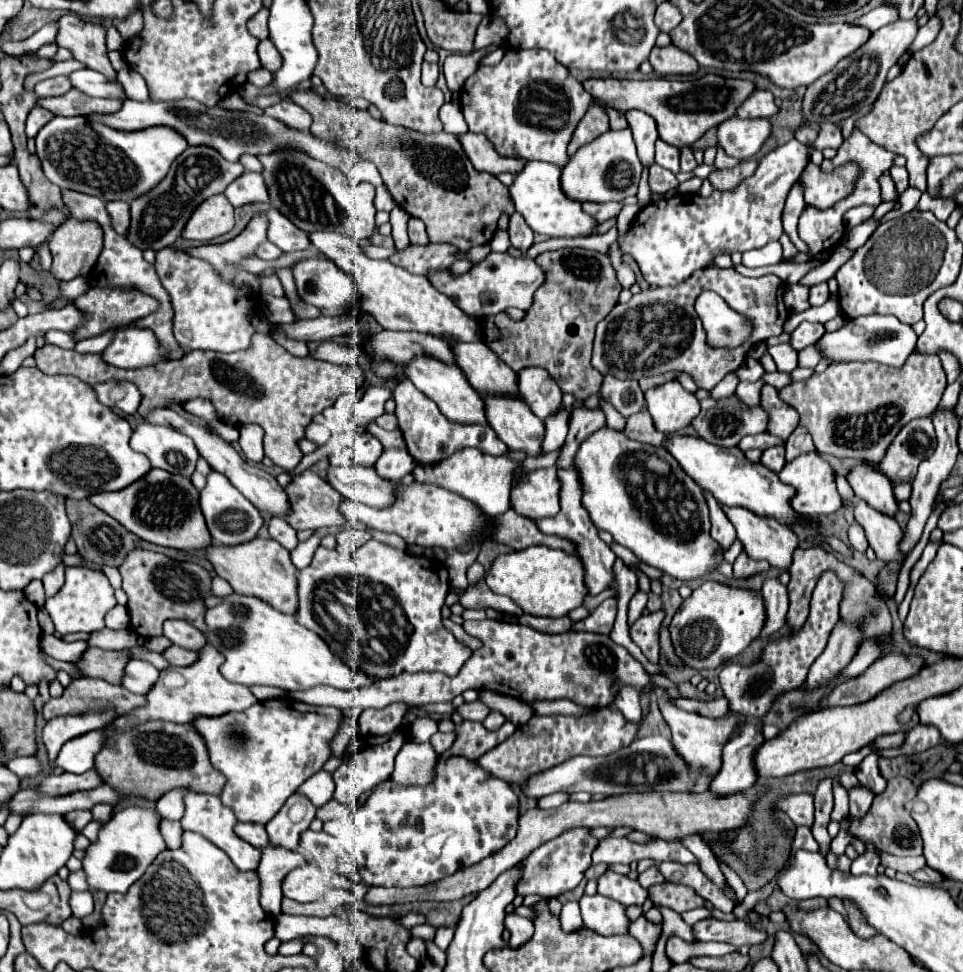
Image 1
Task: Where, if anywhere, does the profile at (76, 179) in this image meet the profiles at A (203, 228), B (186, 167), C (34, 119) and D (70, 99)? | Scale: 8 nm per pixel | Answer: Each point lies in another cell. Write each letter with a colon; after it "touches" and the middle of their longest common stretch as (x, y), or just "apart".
A: apart
B: touches (163, 178)
C: touches (42, 127)
D: touches (70, 116)

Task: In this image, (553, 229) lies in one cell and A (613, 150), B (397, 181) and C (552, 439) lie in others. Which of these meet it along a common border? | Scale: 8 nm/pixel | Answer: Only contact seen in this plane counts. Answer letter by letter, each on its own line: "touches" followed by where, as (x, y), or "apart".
A: touches (564, 192)
B: touches (510, 199)
C: apart

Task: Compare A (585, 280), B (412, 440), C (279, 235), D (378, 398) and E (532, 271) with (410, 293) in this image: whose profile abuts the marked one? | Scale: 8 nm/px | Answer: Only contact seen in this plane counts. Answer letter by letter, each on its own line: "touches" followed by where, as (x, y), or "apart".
A: touches (479, 327)
B: apart
C: touches (309, 240)
D: apart
E: touches (449, 297)

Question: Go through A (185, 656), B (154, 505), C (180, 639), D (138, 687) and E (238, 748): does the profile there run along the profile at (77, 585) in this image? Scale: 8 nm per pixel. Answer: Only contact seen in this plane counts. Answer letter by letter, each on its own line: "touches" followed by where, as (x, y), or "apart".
A: apart
B: apart
C: apart
D: apart
E: apart

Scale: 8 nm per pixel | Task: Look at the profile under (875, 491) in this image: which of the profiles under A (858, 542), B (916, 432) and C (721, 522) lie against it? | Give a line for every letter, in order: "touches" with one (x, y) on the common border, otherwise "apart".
A: apart
B: touches (883, 474)
C: apart

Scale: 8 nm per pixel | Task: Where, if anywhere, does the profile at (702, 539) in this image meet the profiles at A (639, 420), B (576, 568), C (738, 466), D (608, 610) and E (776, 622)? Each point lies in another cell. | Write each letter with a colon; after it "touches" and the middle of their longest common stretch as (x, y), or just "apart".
A: touches (640, 441)
B: apart
C: touches (682, 468)
D: apart
E: apart

